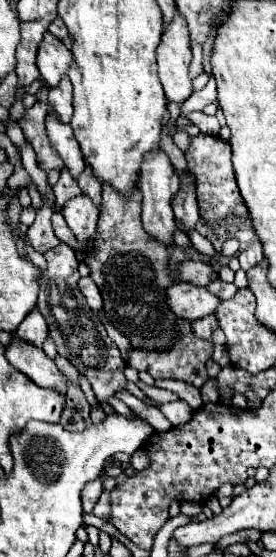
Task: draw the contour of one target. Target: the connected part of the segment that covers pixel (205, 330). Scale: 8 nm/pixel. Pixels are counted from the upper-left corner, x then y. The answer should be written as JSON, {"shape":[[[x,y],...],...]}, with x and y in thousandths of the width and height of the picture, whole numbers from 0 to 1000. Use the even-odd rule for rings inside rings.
{"shape":[[[757,566],[757,569],[743,569],[743,573],[714,573],[714,576],[692,580],[699,598],[707,598],[721,609],[743,609],[743,612],[757,612],[757,616],[772,616],[764,598],[772,598],[786,587],[793,587],[793,583],[786,583],[779,566]]]}

